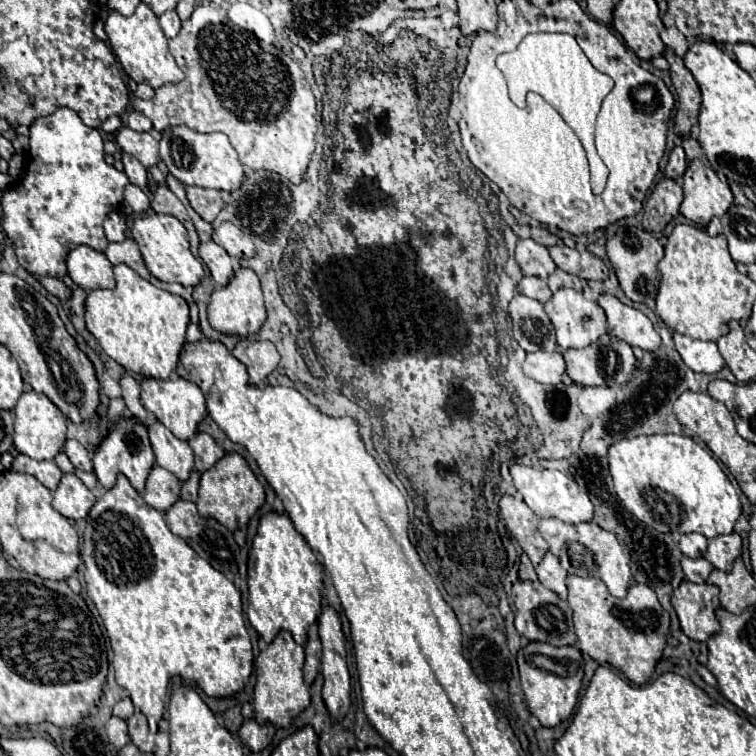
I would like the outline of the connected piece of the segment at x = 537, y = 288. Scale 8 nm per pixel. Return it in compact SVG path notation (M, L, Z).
M525 276L519 282L519 292L525 294L525 296L529 296L529 298L539 300L541 304L545 304L551 298L551 290L549 290L547 282L541 280L541 278L537 278L537 276Z

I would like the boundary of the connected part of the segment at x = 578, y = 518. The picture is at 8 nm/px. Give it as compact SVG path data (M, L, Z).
M513 464L509 468L515 488L521 492L525 504L539 516L539 518L559 518L565 524L579 524L589 522L593 518L593 504L589 496L573 482L573 478L567 478L559 470L545 470L545 468L531 468L525 464Z

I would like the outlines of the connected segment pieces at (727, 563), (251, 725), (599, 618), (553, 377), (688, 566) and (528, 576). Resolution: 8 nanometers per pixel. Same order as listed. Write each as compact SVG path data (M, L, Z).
M737 532L733 534L725 534L725 536L717 536L709 540L705 558L717 568L717 570L725 570L729 572L733 566L733 560L741 554L741 536Z
M245 720L239 728L239 738L241 742L251 750L251 752L261 752L265 746L269 746L269 728L259 726L255 720Z
M567 576L565 584L567 584L567 590L569 590L567 602L573 610L573 624L575 624L575 632L577 632L575 646L583 654L589 654L593 660L597 660L599 664L621 670L633 684L645 684L651 678L651 674L655 670L655 664L659 662L659 658L663 654L665 638L667 638L667 632L669 632L669 626L671 626L669 612L659 604L653 590L645 584L631 584L625 598L613 598L605 590L605 584L599 578L593 578L593 576L585 576L585 578Z
M555 348L555 352L545 352L537 350L527 354L523 362L523 372L533 378L539 384L559 384L563 374L565 374L565 360L561 352Z
M685 556L681 560L681 566L683 566L683 572L685 572L685 578L691 580L691 582L697 582L697 584L703 584L713 570L713 566L705 558L695 558L693 560L693 558Z
M525 554L521 556L519 578L521 578L521 580L535 580L535 578L537 578L537 576L535 576L535 570L533 570L533 564L531 564L531 560L529 560Z

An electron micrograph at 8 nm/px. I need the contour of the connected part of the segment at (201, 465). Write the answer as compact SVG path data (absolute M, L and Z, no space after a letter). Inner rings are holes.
M197 432L193 438L189 438L189 446L195 452L195 468L199 472L205 472L217 464L225 456L225 450L205 432Z

